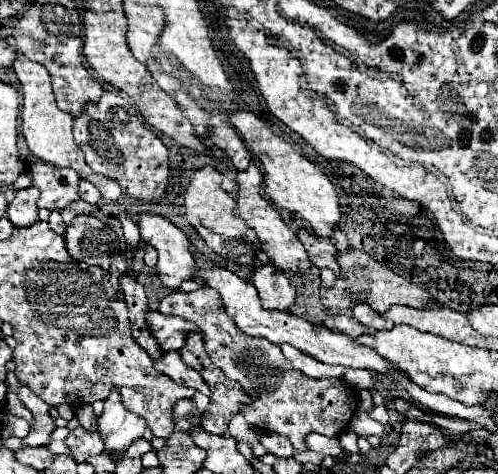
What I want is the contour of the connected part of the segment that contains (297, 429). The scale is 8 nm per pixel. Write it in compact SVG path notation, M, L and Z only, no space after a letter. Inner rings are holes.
M207 286L194 292L172 292L160 300L162 314L176 314L184 320L194 322L204 334L206 352L212 362L224 370L230 380L236 380L254 402L244 406L242 416L256 428L272 434L286 436L294 450L308 450L308 434L324 434L336 438L350 424L356 412L356 390L344 378L308 378L294 370L282 356L280 346L264 340L246 336L236 322L226 314L219 293Z

